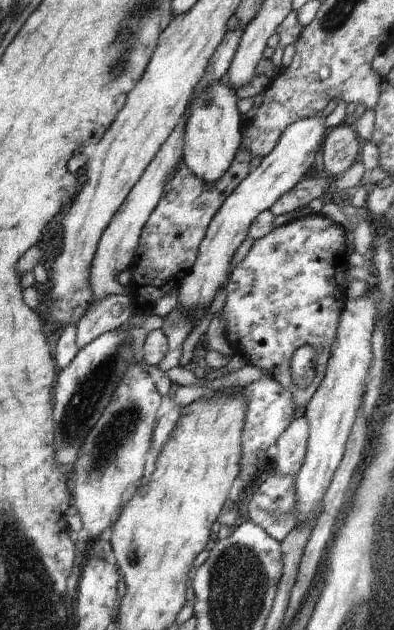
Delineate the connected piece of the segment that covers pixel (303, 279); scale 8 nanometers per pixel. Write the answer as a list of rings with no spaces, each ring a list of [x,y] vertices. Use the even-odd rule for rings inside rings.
[[[321,213],[302,216],[293,222],[274,228],[268,235],[254,240],[248,254],[236,265],[226,283],[226,305],[220,318],[225,322],[224,334],[234,354],[248,357],[247,361],[254,367],[270,373],[272,378],[291,392],[294,409],[306,407],[320,381],[326,375],[332,343],[336,341],[336,331],[340,315],[346,300],[345,290],[349,280],[346,277],[349,253],[345,244],[344,226],[324,217]],[[304,345],[314,347],[316,351],[316,381],[306,389],[298,389],[292,383],[290,359],[296,349]]]

